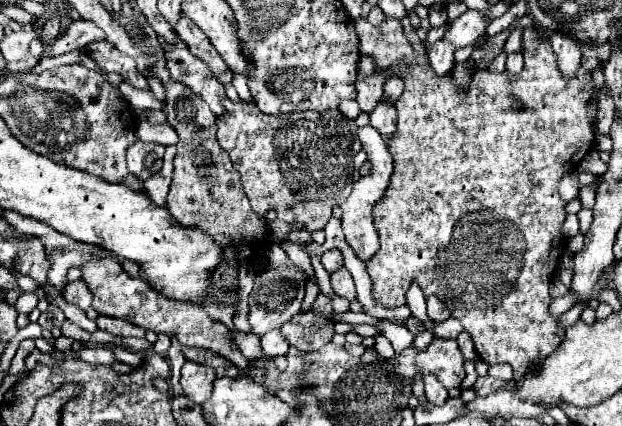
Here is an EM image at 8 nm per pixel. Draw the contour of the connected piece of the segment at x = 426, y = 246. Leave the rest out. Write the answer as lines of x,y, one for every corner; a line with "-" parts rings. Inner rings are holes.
358,18
356,20
356,34
360,40
360,54
362,56
370,56
374,60
374,68
376,72
384,72
388,70
392,64
398,62
406,62
412,70
408,76
404,76
404,92
396,102
396,110
398,110
398,130
394,134
394,138
390,140
390,154
394,158
394,174
390,180
390,186
380,202
380,206
374,208
374,218
376,218
376,228
380,234
380,250
374,258
370,258
370,262
366,262
368,274
374,282
374,298
376,302
380,302
386,308
396,308
404,304
404,294
410,288
410,282
418,282
420,288
424,290
426,296
434,294
438,298
442,298
446,302
446,306
450,308
452,316
456,320
462,322
464,330
472,336
474,340
474,348
480,356
480,360
484,360
486,364
500,364
506,362
512,366
514,370
514,380
522,382
522,378
526,378
526,372
530,372
534,366
538,366
544,358
548,358
548,354
552,354
564,340
564,328
558,326
558,316
550,314
550,294
548,294
548,286
550,280
554,276
554,272
560,266
560,258
564,254
566,248
566,238
562,236
562,224
566,220
566,202
560,198
558,194
558,182
562,180
562,176
570,170
574,170
590,152
592,142
594,142
594,128
592,128
592,112
590,112
590,102
594,98
594,78
592,78
592,70
580,66
574,74
574,78
566,78
562,76
556,56
550,50
550,40
548,38
540,38
534,30
526,28
524,30
524,40
522,40
522,54
524,54
524,70
520,74
492,74
488,70
474,70
472,72
472,82
468,86
468,90
460,90
454,82
452,82
452,74
444,74
438,76
432,68
430,70
422,70
418,68
416,62
416,52
412,48
412,44
406,40
404,36
404,28
400,20
394,18
384,18
382,24
372,26
366,18
-
512,98
518,100
520,104
514,106

